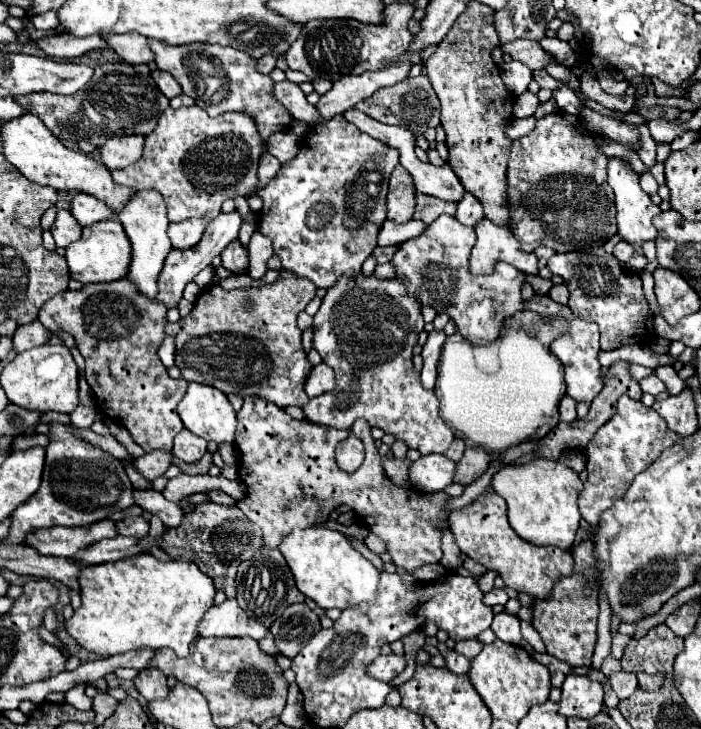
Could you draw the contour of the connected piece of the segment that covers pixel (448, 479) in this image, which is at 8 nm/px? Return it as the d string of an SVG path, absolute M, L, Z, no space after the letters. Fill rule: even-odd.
M427 454L409 466L409 480L423 492L439 492L453 482L455 462L443 454Z

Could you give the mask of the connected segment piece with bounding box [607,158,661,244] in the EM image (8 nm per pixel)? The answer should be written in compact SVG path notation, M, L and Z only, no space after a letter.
M611 158L607 164L607 182L613 188L615 194L615 208L617 208L617 226L619 226L619 234L623 236L625 242L631 244L641 244L647 240L655 240L655 226L653 226L653 216L657 216L661 210L659 206L655 206L649 198L649 194L645 194L639 186L639 174L635 170L631 170L621 158Z

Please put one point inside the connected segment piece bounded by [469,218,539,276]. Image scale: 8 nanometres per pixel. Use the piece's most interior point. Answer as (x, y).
(494, 244)

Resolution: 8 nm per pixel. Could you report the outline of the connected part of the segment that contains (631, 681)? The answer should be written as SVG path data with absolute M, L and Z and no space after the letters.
M615 672L609 676L609 684L617 692L617 696L623 700L625 696L631 696L637 690L637 676L627 672Z

